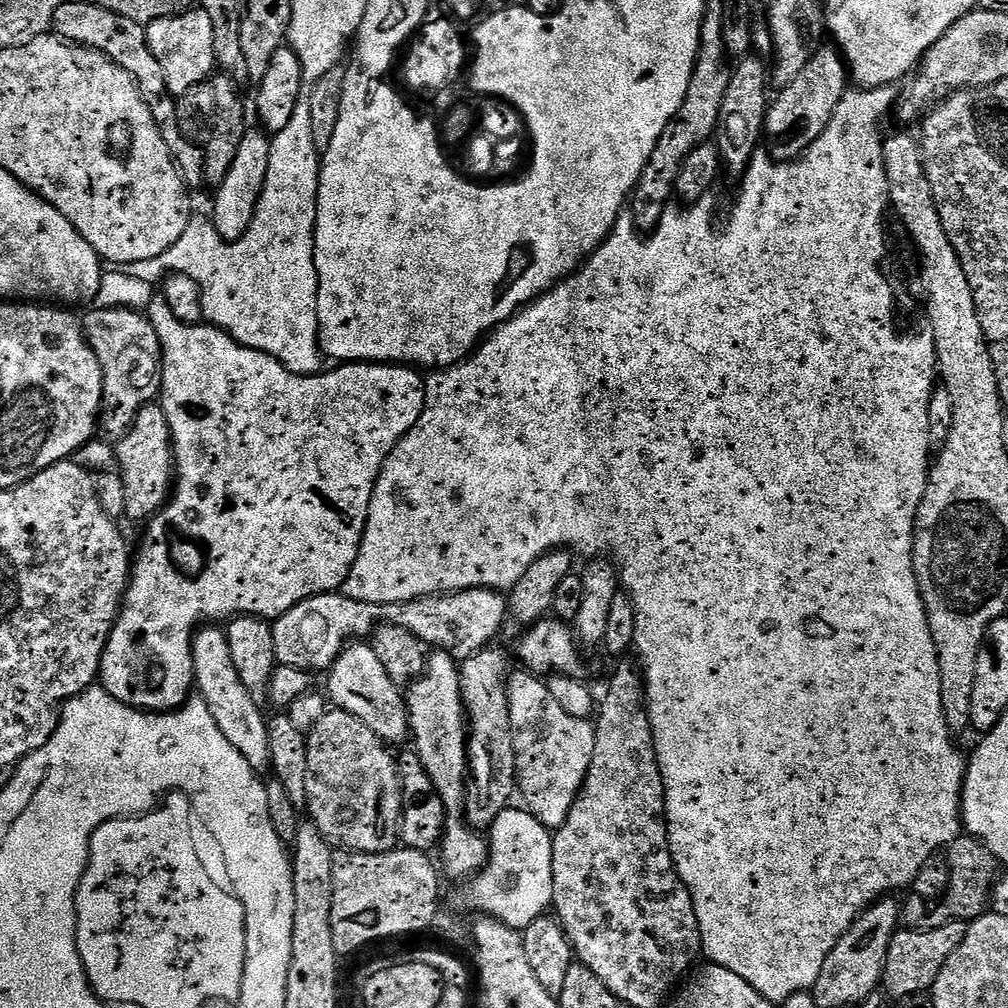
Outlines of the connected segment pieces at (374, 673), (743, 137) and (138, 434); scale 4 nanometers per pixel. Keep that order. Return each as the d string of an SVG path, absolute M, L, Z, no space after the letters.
M352 642L340 653L340 657L332 663L328 676L326 696L339 711L354 714L358 722L366 722L374 734L389 746L409 743L408 710L406 696L403 691L386 674L386 666L374 654L371 643Z
M748 54L737 63L740 65L735 65L732 68L730 86L726 86L726 102L722 102L722 114L718 129L720 158L723 167L727 171L729 168L736 178L743 177L766 136L764 119L768 116L770 103L770 92L768 96L770 68L767 63L763 64L759 59L763 60L759 55Z
M159 403L147 404L138 414L132 429L115 445L117 460L120 463L119 474L125 484L125 512L127 519L147 521L156 515L168 503L174 487L174 449L172 431L163 407Z

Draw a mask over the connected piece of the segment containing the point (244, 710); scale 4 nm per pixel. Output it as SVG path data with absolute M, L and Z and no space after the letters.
M204 626L192 637L192 661L194 662L194 684L198 695L210 706L210 714L214 714L214 722L218 730L250 762L257 774L267 773L272 767L272 751L270 750L269 721L260 713L261 705L246 690L242 678L238 674L238 666L234 666L234 658L230 658L230 642L228 633L220 626Z

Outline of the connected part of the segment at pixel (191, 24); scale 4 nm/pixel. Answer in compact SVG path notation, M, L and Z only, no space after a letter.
M197 6L177 16L158 18L147 25L146 31L148 45L150 50L154 50L154 58L158 58L158 66L162 66L168 86L167 93L171 97L186 94L190 86L205 83L213 75L217 67L214 52L214 26L210 23L210 14L206 14L204 8Z

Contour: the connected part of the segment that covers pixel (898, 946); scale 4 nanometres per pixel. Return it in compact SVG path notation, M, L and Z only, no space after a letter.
M962 920L938 926L934 930L897 930L890 942L890 950L886 954L883 990L892 998L927 993L938 978L938 974L942 974L942 966L946 966L950 954L958 950L962 938L966 938L967 933L968 924Z

